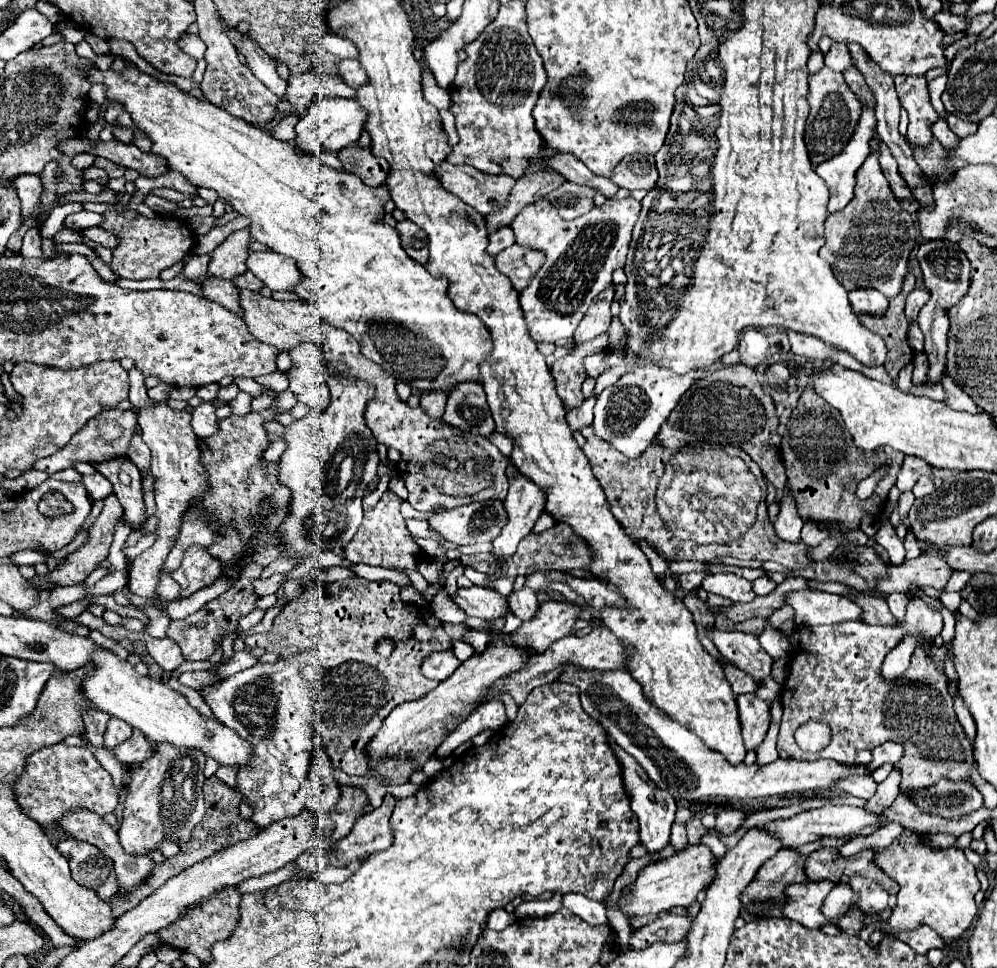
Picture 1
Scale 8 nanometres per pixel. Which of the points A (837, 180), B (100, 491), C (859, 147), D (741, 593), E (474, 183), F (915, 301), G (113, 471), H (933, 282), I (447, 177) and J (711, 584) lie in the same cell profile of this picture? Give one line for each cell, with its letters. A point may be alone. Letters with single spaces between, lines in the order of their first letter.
A C
B
D J
E I
F
G
H

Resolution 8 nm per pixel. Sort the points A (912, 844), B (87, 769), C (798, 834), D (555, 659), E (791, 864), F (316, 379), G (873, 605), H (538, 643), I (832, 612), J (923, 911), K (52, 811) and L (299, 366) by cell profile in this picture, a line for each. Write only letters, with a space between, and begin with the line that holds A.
A J
B K
C
D
E
F L
G
H
I

